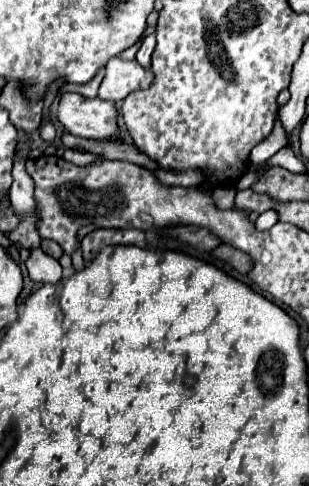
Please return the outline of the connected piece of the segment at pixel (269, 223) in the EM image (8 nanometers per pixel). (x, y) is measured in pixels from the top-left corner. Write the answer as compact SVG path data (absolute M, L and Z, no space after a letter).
M268 210L262 213L255 221L255 228L258 231L270 229L279 220L278 214L274 210Z

